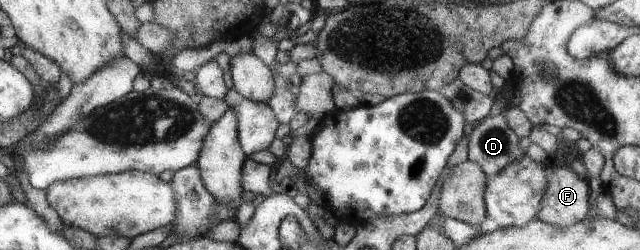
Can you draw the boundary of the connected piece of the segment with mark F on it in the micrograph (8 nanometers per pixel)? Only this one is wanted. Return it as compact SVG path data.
M552 168L536 219L569 228L588 217L590 187L571 168Z

